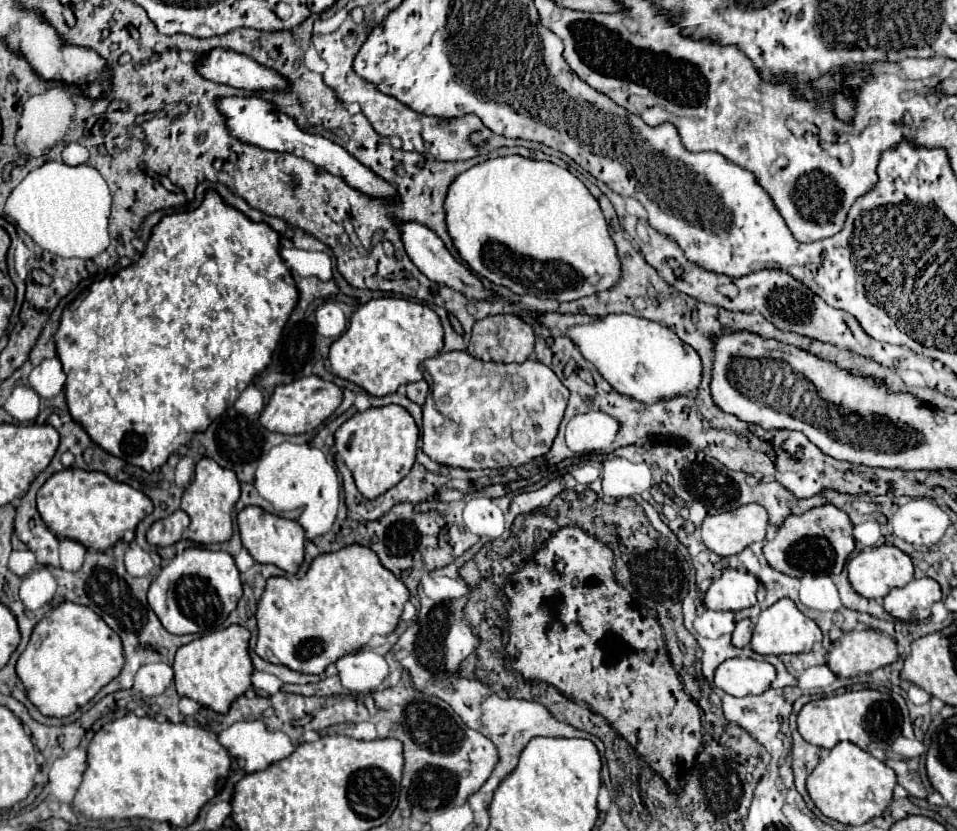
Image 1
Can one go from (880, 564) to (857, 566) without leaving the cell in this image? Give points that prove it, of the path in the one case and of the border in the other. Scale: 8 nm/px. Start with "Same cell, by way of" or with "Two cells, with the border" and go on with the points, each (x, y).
Same cell, by way of (868, 571)

